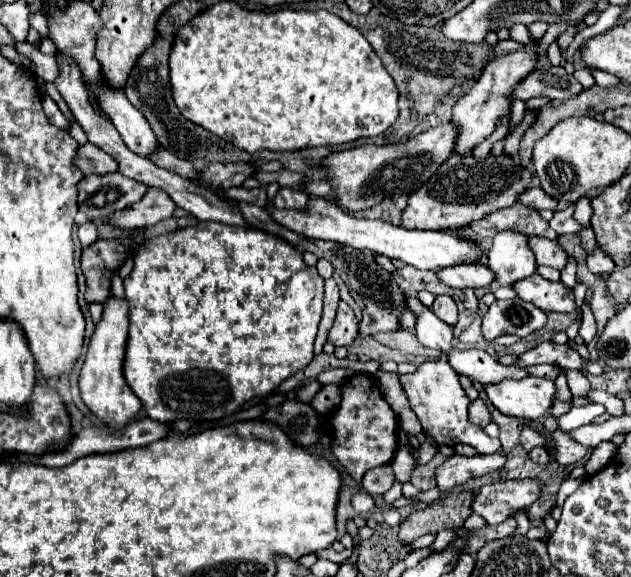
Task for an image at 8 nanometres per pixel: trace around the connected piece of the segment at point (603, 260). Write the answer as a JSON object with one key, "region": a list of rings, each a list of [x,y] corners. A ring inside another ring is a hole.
{"region":[[[596,248],[592,254],[588,254],[586,264],[588,264],[588,270],[592,274],[602,274],[602,272],[612,272],[614,270],[612,258],[608,254],[604,254],[600,248]]]}

